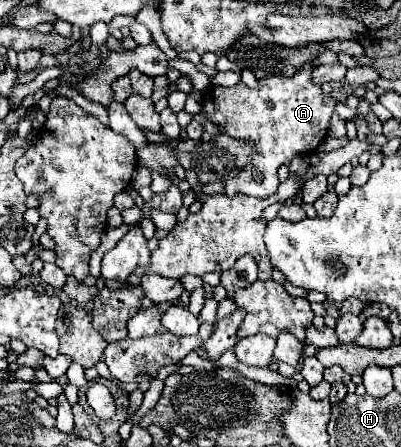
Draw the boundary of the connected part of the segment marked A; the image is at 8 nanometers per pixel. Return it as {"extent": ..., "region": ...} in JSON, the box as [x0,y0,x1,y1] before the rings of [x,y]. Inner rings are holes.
{"extent":[202,65,334,197],"region":[[[306,65],[294,77],[272,75],[260,79],[258,89],[250,89],[244,83],[236,87],[210,87],[202,101],[202,113],[216,125],[224,129],[224,133],[236,139],[250,139],[254,143],[252,163],[242,169],[238,177],[226,181],[224,189],[228,197],[238,193],[252,197],[270,197],[276,193],[278,167],[290,161],[294,155],[316,151],[318,143],[324,141],[328,121],[334,113],[334,97],[326,95],[318,85],[312,83],[312,65]]]}

